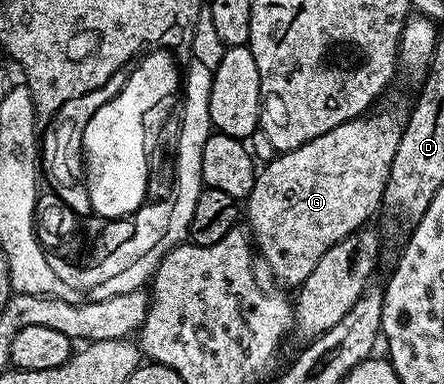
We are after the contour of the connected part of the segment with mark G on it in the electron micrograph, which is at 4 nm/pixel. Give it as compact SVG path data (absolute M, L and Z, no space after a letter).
M392 111L372 114L365 113L358 119L346 121L330 129L330 133L322 133L322 137L306 141L306 145L298 145L298 149L279 152L259 168L254 189L246 200L246 227L259 258L260 255L264 258L269 273L278 282L285 283L280 284L285 288L299 288L306 277L310 277L314 265L322 261L322 253L326 253L326 249L338 245L338 241L353 231L361 230L367 224L364 222L375 211L377 214L381 210L390 165L394 161L394 149L398 149L402 119Z

